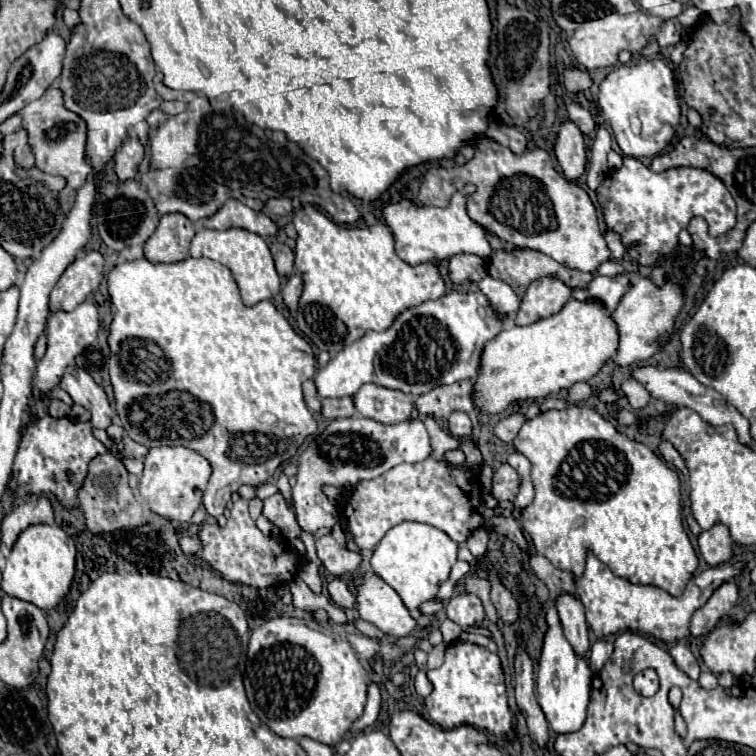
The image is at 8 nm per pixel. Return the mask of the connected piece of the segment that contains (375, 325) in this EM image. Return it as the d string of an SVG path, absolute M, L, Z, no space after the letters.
M312 204L296 210L292 222L298 232L294 266L304 278L296 320L320 350L338 354L364 332L386 330L402 310L446 294L434 262L410 266L396 256L394 236L386 224L364 228L336 224Z

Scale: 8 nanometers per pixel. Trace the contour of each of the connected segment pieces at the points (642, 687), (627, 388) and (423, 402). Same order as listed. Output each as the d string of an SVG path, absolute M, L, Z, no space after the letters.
M644 670L640 674L636 674L634 678L634 688L642 694L642 696L652 696L658 690L658 676L654 670Z
M624 380L622 386L620 386L620 392L624 394L624 398L628 400L628 404L630 404L634 410L646 408L646 404L650 402L650 394L648 394L638 382Z
M460 380L450 386L438 386L430 390L428 394L420 396L414 402L416 410L420 414L430 414L436 418L448 418L454 410L472 412L476 408L474 404L474 382L472 380Z

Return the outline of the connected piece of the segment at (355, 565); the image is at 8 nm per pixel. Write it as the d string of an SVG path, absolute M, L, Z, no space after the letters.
M334 532L330 536L318 538L316 540L316 550L318 558L322 560L324 568L332 572L334 576L350 576L352 572L360 574L360 562L362 556L360 552L352 552L346 548L346 534L344 532Z

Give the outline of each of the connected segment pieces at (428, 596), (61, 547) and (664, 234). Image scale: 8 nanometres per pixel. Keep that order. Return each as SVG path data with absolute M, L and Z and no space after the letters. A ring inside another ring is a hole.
M402 522L386 532L372 556L372 570L388 582L402 598L410 612L418 610L418 604L432 600L438 592L438 586L450 576L450 570L458 556L458 544L448 538L442 530L420 524L420 522Z
M34 524L26 528L10 556L6 558L6 568L2 572L2 590L8 596L36 604L40 610L54 610L70 592L76 574L76 546L74 540L60 528L48 524Z
M626 156L622 168L610 172L596 194L606 226L622 236L632 260L644 266L652 266L660 256L672 254L678 246L680 230L694 216L706 218L714 236L722 236L736 224L736 202L732 194L720 178L700 168L670 168L658 174L640 160ZM634 244L638 248L632 248Z

